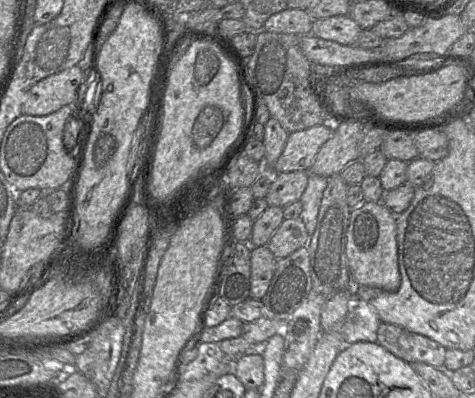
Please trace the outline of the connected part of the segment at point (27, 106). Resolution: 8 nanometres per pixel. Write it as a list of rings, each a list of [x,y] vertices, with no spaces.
[[[77,65],[48,76],[34,84],[22,104],[22,114],[46,116],[63,106],[74,104],[77,90],[84,82],[85,72]]]

